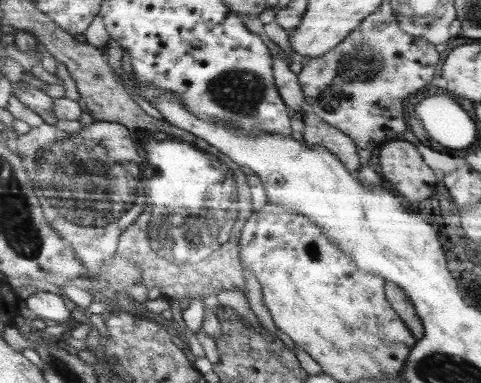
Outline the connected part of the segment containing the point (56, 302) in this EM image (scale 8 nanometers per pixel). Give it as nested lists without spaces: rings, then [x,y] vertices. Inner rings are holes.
[[[39,292],[26,300],[28,309],[31,309],[38,318],[48,323],[60,324],[63,321],[72,321],[70,316],[71,305],[65,297],[53,292]]]

